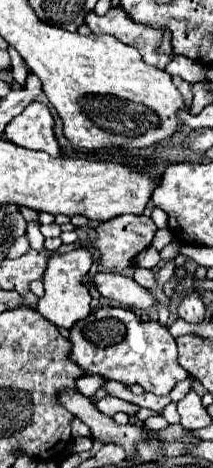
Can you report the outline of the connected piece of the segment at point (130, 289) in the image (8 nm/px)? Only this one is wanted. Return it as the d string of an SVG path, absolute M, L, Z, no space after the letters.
M99 271L95 275L95 287L103 297L119 301L131 309L149 309L157 303L155 295L149 289L141 287L133 277L121 273Z

